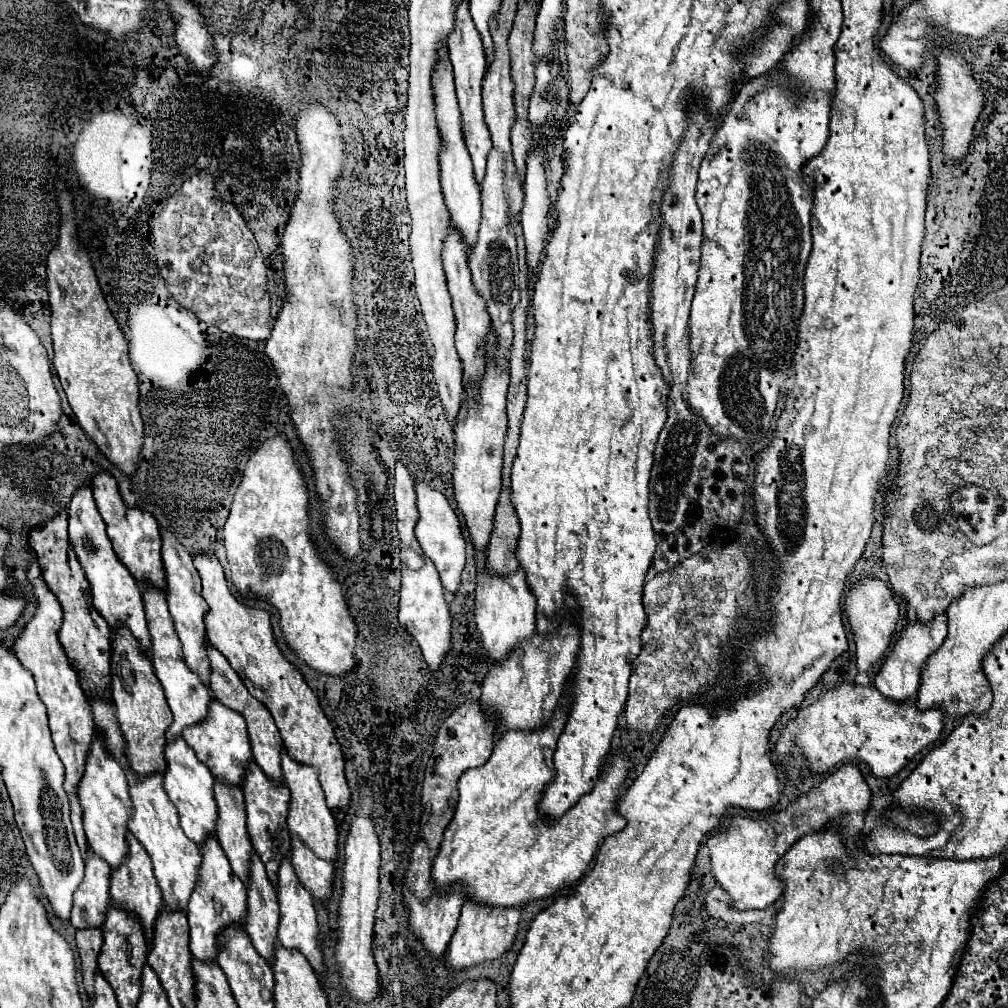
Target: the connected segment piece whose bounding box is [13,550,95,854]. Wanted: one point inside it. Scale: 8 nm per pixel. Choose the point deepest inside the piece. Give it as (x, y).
(38, 648)

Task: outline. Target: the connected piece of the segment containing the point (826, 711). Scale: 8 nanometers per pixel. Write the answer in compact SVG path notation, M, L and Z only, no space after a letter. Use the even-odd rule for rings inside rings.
M842 684L835 690L824 693L811 706L803 708L801 714L783 728L775 744L775 752L779 758L785 758L799 748L799 752L807 760L811 774L825 774L841 764L847 764L849 760L859 760L867 764L877 778L889 778L895 776L917 752L933 744L939 738L941 728L943 728L943 712L919 712L913 702L891 704L891 700L883 700L883 696L873 686Z

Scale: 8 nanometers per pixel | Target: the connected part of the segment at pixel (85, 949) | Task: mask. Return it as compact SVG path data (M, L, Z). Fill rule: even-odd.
M81 928L77 930L77 948L81 958L81 972L83 972L83 986L89 996L93 996L93 978L97 972L97 956L101 950L103 938L99 928Z

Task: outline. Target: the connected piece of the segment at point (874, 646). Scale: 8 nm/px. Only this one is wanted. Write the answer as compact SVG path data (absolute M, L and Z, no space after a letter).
M879 578L861 580L847 594L845 606L847 606L847 618L849 618L849 624L851 624L851 632L853 632L855 644L857 644L857 670L859 672L869 672L869 668L889 648L891 636L893 636L897 620L899 620L899 606L895 602L895 596L893 596L891 588L885 582L881 582Z

